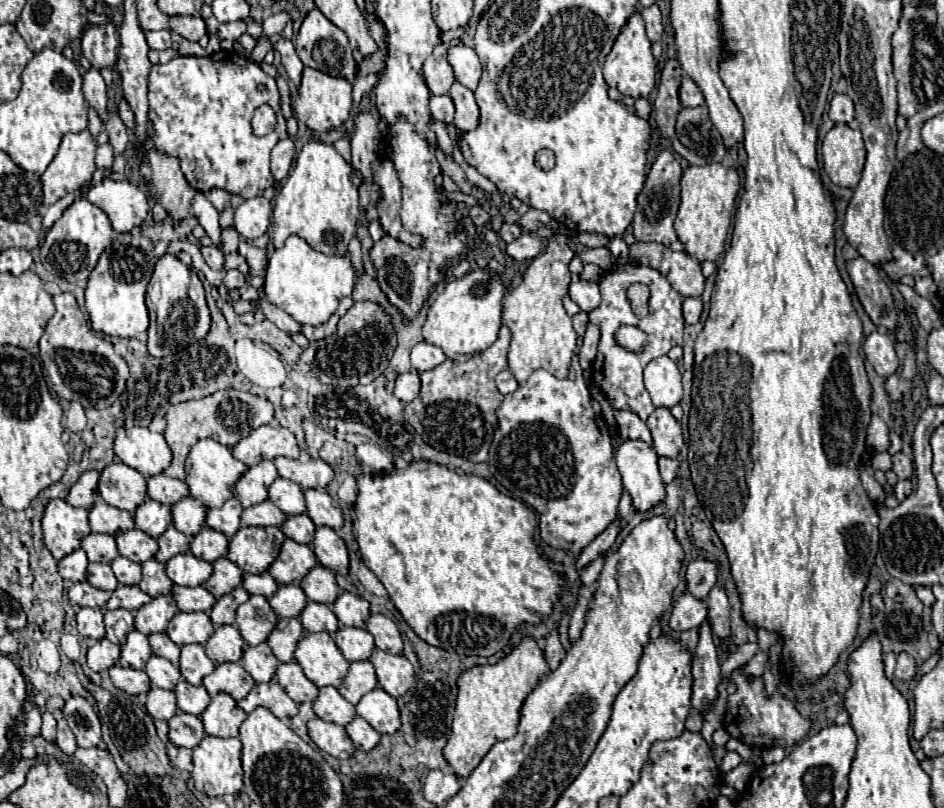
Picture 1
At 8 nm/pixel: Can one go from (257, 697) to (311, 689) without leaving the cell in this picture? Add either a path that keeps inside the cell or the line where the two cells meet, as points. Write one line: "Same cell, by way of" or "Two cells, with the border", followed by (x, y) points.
Two cells, with the border (275, 677), (287, 693), (287, 696), (298, 705)

